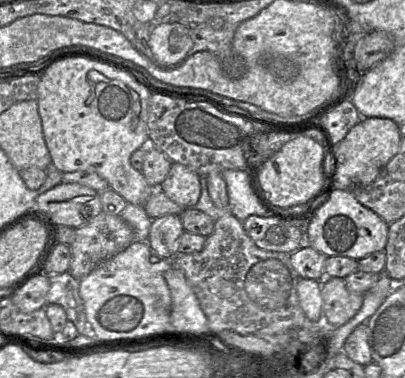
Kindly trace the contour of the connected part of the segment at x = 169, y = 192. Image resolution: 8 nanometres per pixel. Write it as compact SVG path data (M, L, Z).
M172 162L161 192L183 209L194 208L201 194L200 176L187 166Z

